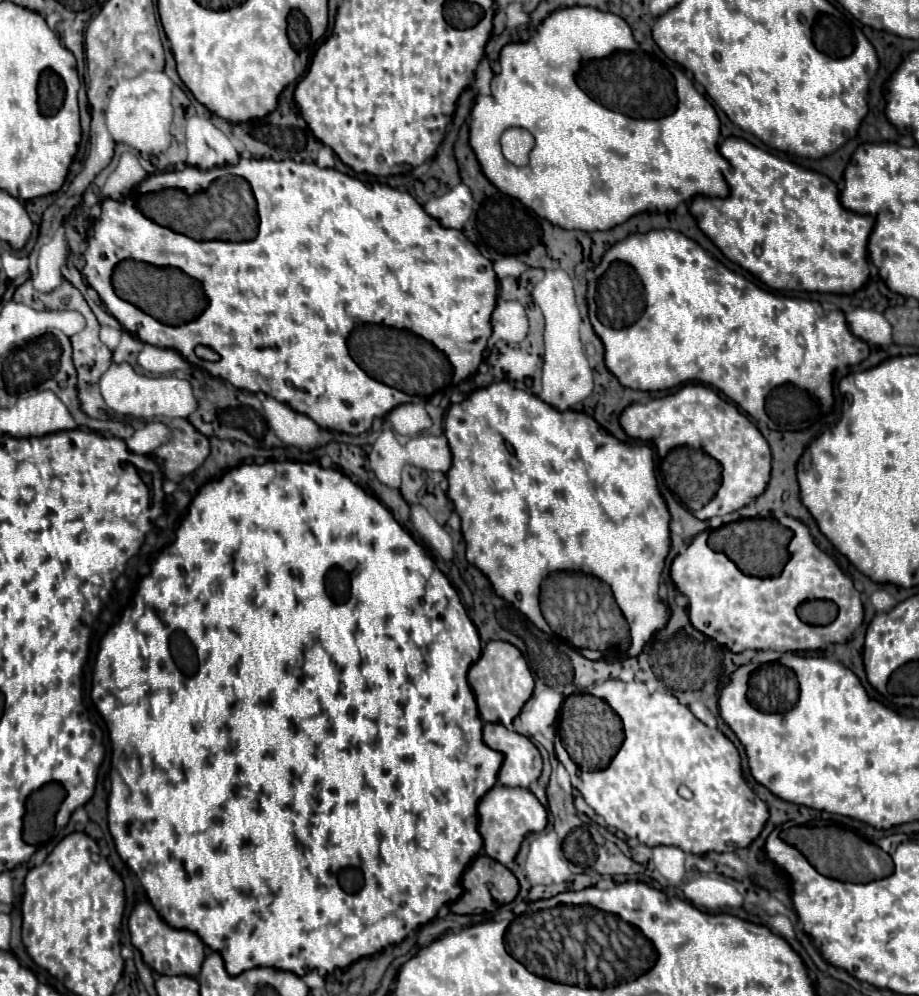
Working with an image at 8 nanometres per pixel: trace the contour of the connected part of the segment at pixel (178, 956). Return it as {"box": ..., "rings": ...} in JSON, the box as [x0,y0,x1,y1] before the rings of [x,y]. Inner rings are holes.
{"box":[128,902,206,978],"rings":[[[140,902],[136,904],[136,908],[132,910],[130,918],[128,918],[128,928],[130,928],[130,936],[132,936],[132,946],[136,950],[140,950],[142,960],[160,976],[190,976],[196,978],[200,974],[200,966],[206,958],[206,946],[204,942],[188,930],[176,930],[172,926],[168,926],[158,912],[152,908],[152,904],[148,902]]]}

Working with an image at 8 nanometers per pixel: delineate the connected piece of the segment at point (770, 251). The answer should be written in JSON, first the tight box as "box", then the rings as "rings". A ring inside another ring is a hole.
{"box":[692,138,874,294],"rings":[[[738,138],[724,140],[720,144],[720,154],[732,166],[732,178],[728,180],[730,196],[720,200],[696,196],[692,200],[692,212],[702,232],[728,260],[740,264],[772,290],[854,294],[868,282],[868,236],[874,226],[874,218],[846,210],[840,204],[838,186],[828,176],[802,170]]]}

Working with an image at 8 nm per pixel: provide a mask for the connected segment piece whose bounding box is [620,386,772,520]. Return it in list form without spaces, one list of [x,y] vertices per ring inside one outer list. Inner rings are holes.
[[[684,386],[676,394],[664,398],[656,398],[644,404],[630,404],[622,412],[620,424],[628,436],[656,444],[662,454],[676,446],[690,446],[704,450],[722,464],[724,472],[720,490],[706,506],[694,512],[694,516],[700,520],[732,514],[756,500],[768,486],[772,462],[768,442],[732,402],[726,402],[708,386]]]

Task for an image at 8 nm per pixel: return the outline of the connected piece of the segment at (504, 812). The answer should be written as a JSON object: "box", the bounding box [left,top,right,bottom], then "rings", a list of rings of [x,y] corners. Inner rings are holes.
{"box":[478,784,548,866],"rings":[[[494,784],[478,806],[478,818],[480,818],[480,834],[484,838],[484,850],[490,858],[498,860],[504,866],[510,866],[520,850],[522,840],[530,832],[542,832],[548,824],[548,812],[538,802],[538,798],[526,790],[526,788],[508,788],[502,784]]]}

